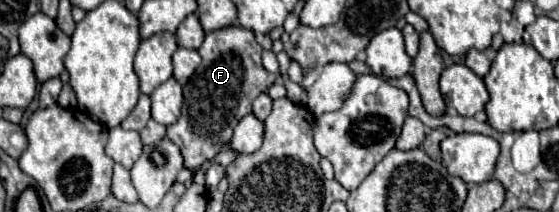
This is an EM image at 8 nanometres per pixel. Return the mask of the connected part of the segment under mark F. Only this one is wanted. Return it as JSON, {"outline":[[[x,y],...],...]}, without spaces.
{"outline":[[[239,25],[207,33],[203,45],[199,47],[201,65],[189,83],[183,87],[183,109],[177,123],[167,127],[167,137],[181,149],[185,167],[195,171],[205,161],[213,159],[223,141],[231,141],[235,125],[243,115],[251,113],[253,99],[267,91],[277,75],[269,73],[261,65],[261,45],[255,41],[253,31],[247,31]]]}

